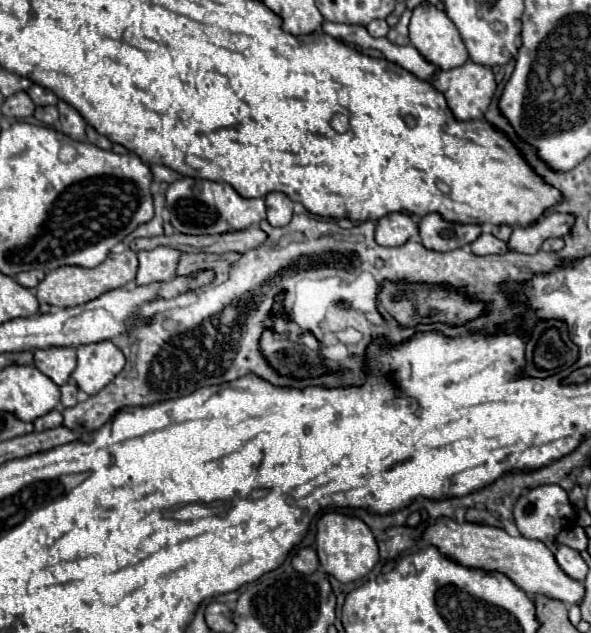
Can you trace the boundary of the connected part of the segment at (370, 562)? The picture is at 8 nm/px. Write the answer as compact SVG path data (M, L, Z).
M335 511L321 515L317 521L315 543L317 543L315 549L317 549L321 569L325 573L333 575L335 579L339 579L341 583L361 579L379 561L377 541L373 537L371 529L359 517L351 517L351 515L343 515L343 513L335 513Z

